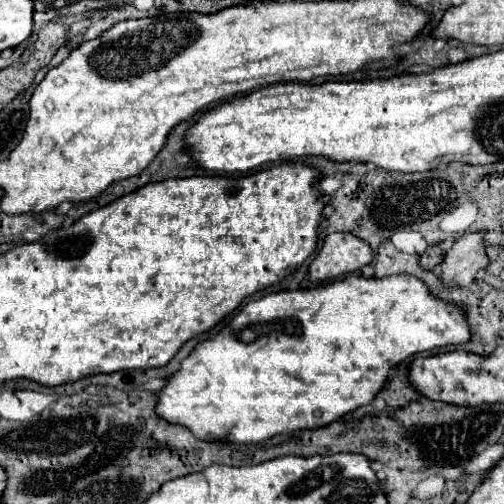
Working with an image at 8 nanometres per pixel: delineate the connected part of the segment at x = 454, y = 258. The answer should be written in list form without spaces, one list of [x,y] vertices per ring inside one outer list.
[[[465,233],[461,235],[451,249],[445,253],[445,261],[441,265],[441,279],[445,285],[461,285],[469,287],[475,281],[477,271],[489,265],[487,245],[483,233]]]

